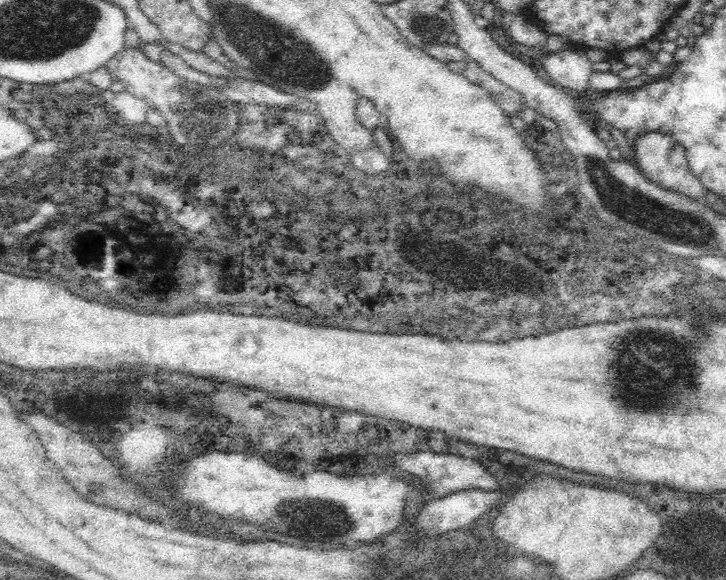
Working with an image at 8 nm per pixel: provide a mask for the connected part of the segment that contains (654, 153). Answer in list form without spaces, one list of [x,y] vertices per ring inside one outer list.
[[[654,131],[641,134],[633,142],[633,156],[630,159],[639,167],[639,171],[648,181],[658,184],[669,192],[690,197],[691,200],[705,205],[706,190],[700,180],[696,179],[696,176],[690,172],[684,147],[672,137]]]

